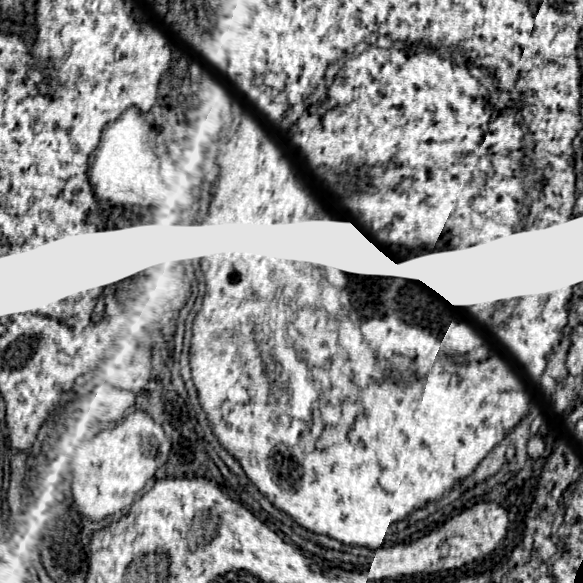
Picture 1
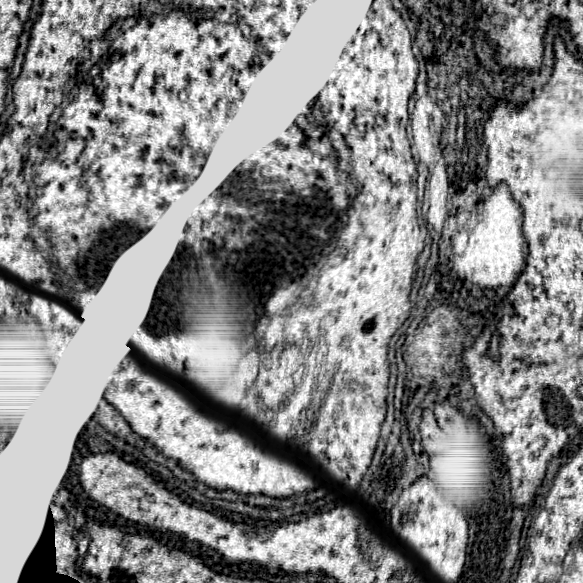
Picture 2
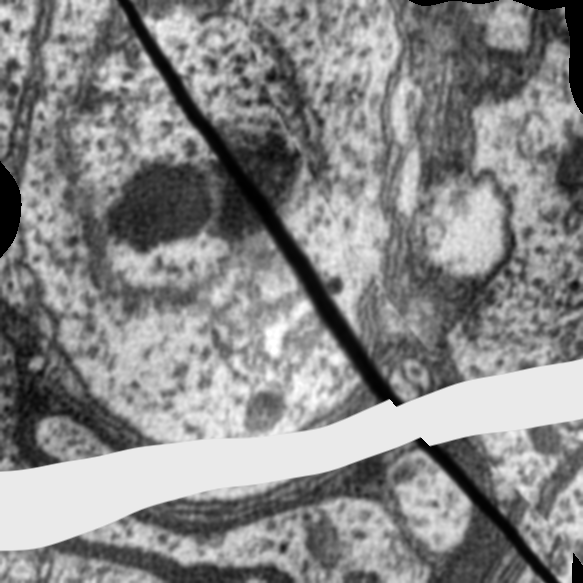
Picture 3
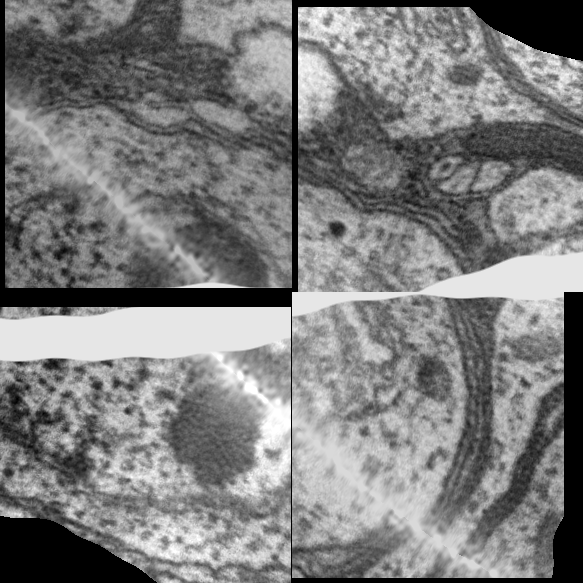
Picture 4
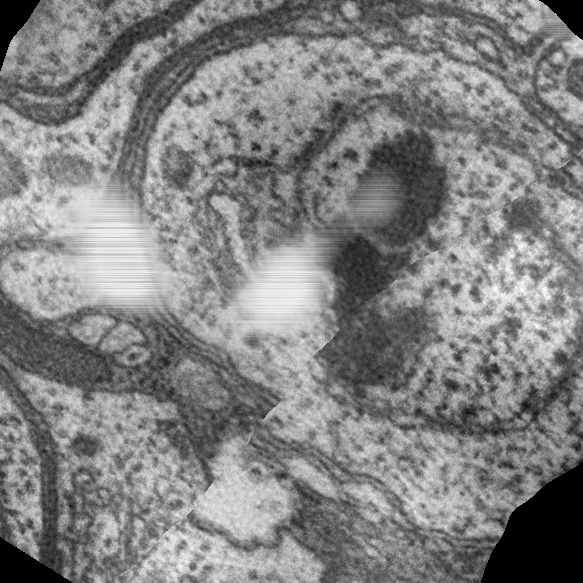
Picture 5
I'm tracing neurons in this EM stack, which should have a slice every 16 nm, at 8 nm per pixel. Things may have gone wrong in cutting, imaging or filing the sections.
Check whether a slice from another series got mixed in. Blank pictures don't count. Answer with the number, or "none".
none

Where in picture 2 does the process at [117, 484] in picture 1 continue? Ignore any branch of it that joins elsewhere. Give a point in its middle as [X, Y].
[435, 538]

